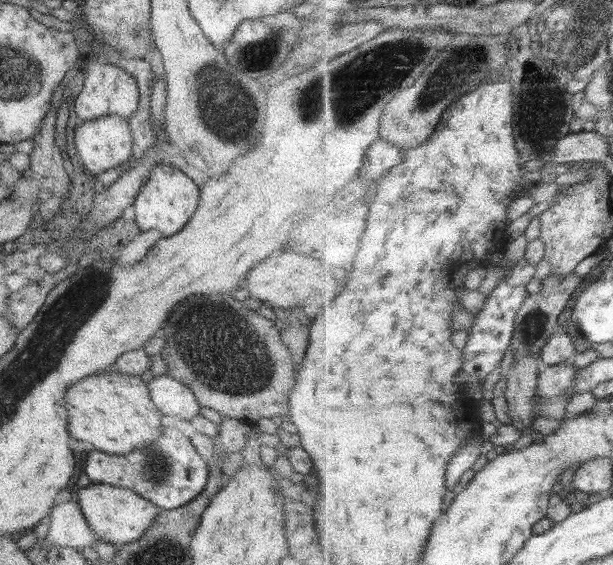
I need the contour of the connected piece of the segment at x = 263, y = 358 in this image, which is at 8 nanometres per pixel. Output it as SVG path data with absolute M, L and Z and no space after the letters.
M216 293L216 295L196 295L196 297L188 297L184 299L182 303L178 303L174 309L171 311L172 315L164 321L162 324L162 331L164 331L164 341L168 343L164 349L162 349L159 354L161 358L168 364L168 373L166 376L172 377L174 380L182 382L189 388L194 395L196 395L196 400L198 404L203 408L209 408L211 410L216 410L219 412L221 417L258 422L262 418L276 419L278 416L286 416L290 412L290 407L288 405L288 399L292 394L292 389L296 384L295 373L298 368L296 363L293 362L293 357L288 346L283 342L281 331L277 330L274 325L275 321L264 317L261 313L256 310L248 309L242 301L236 301L230 293Z

